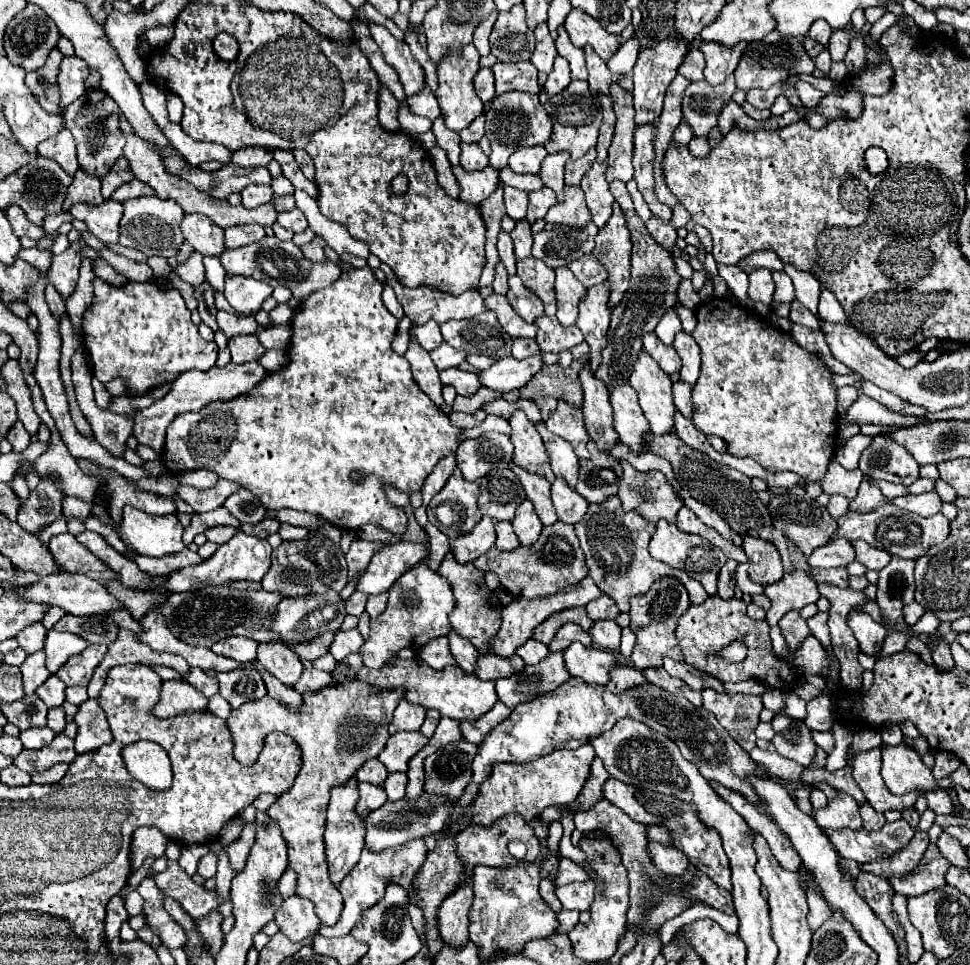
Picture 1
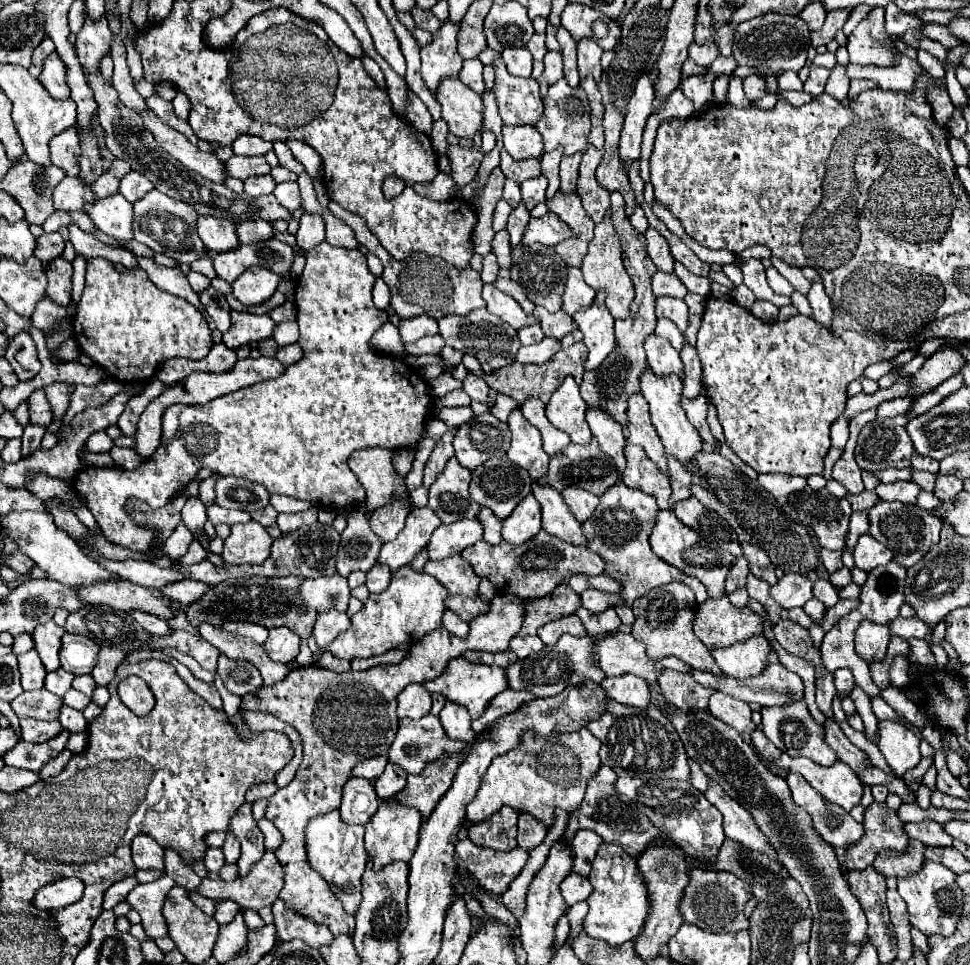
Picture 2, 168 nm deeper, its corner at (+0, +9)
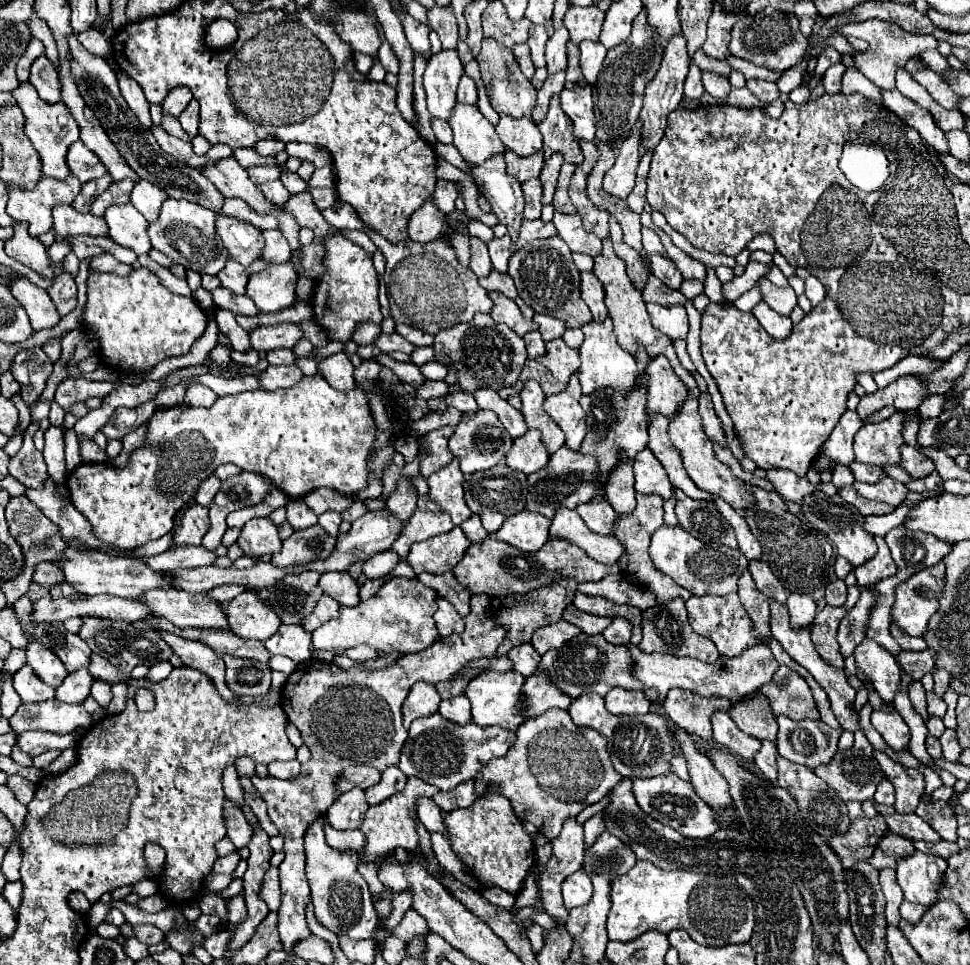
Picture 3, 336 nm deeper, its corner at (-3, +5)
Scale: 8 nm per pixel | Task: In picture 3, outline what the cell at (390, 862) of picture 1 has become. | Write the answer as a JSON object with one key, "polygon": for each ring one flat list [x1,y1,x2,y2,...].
{"polygon":[[462,695,442,701,438,711,440,711,448,721,454,721,456,725,468,725,468,723,472,721,470,701,468,701,466,697,462,697]]}

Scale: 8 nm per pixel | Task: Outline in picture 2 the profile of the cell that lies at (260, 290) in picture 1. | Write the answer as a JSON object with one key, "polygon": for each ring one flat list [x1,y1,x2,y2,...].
{"polygon":[[251,267,233,283,233,295,243,305,261,305,277,291,279,281,281,275,265,267]]}

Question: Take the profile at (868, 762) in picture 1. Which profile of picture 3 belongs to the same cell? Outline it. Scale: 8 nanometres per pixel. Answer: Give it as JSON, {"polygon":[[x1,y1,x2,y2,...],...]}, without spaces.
{"polygon":[[882,781,876,789,874,801,882,805,894,805,894,785,890,781]]}

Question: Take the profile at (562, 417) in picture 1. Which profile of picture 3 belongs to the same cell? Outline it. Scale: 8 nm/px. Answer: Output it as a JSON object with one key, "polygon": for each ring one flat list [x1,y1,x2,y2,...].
{"polygon":[[570,377,568,387,562,393,556,393,544,401,544,411,552,417,552,421,564,431,566,447,578,451,586,437,586,415,580,407,580,381,578,377]]}

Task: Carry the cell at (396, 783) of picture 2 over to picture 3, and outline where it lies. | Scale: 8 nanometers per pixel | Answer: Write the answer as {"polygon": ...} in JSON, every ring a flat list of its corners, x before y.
{"polygon":[[388,767,384,773,382,773,382,779,380,783,376,783,374,787,366,789,366,797,368,797,368,803,370,805,378,805,382,803,384,799,392,797,394,793,400,793,406,785,406,775,398,769,398,767]]}

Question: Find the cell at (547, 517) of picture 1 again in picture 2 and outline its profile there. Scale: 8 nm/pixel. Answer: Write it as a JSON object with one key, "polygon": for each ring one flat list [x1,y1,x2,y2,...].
{"polygon":[[533,483,533,495,541,503,543,509,543,529,563,541,573,545,589,545,587,537,581,531,581,523,571,515,569,507,565,505,561,493,551,487,543,487]]}

